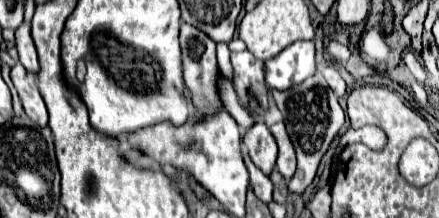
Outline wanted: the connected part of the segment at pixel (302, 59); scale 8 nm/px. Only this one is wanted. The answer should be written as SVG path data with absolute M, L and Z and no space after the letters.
M296 42L266 62L268 86L288 90L316 72L314 42Z

